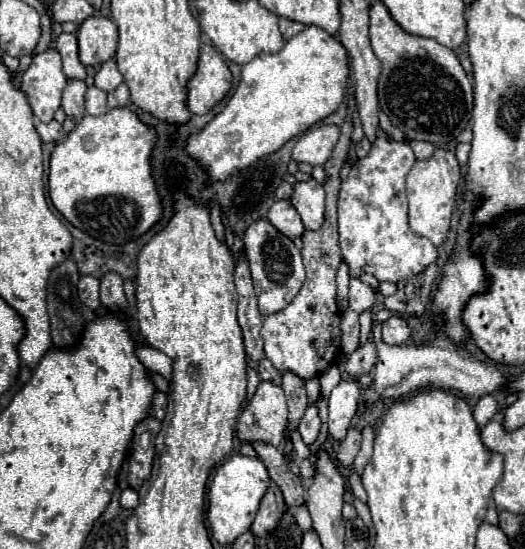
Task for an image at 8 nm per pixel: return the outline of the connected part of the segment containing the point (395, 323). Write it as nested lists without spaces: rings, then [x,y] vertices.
[[[393,316],[393,318],[385,320],[381,326],[383,326],[383,330],[381,330],[383,342],[387,342],[387,344],[397,344],[399,346],[409,338],[409,326],[403,318]]]

